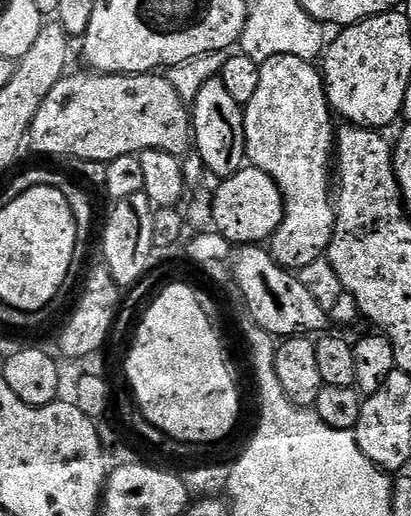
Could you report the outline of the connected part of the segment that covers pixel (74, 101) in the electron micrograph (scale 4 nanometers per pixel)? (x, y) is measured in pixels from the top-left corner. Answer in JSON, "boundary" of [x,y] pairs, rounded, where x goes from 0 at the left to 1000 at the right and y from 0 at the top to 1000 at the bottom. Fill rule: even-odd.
{"boundary":[[[389,141],[355,145],[214,145],[158,143],[156,151],[112,180],[102,211],[78,236],[73,285],[97,300],[178,300],[214,316],[260,320],[287,304],[338,300],[343,293],[401,293],[416,300],[448,304],[470,291],[467,227],[462,207],[433,184],[416,157]]]}

